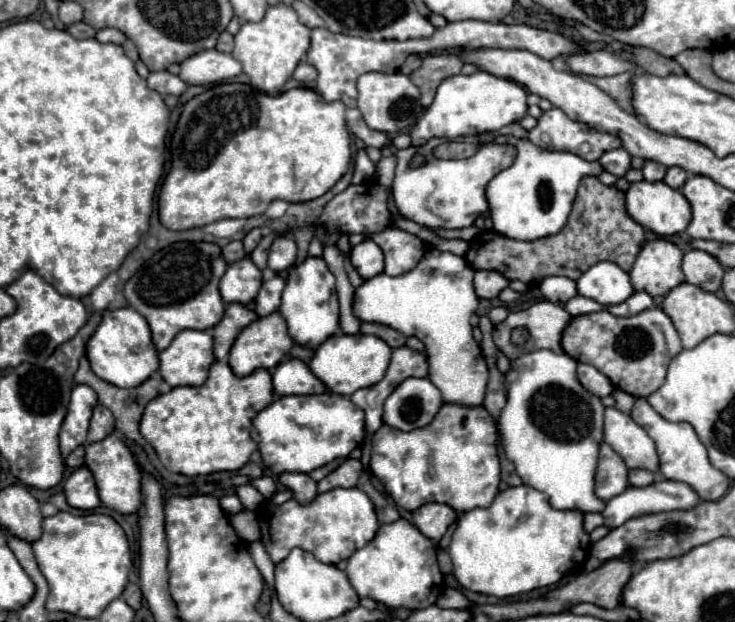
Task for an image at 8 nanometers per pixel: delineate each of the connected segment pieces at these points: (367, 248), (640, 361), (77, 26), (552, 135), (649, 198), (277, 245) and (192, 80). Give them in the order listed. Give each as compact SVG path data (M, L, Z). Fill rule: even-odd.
M364 239L360 245L356 245L352 249L350 261L352 261L352 265L356 267L356 271L360 273L362 279L376 277L378 273L384 271L382 249L372 239Z
M650 307L632 317L614 317L608 311L578 315L566 327L562 347L572 359L594 365L616 389L634 397L648 397L660 389L670 359L682 351L680 337L670 317L660 307Z
M78 21L78 23L72 23L68 27L68 33L72 37L76 37L76 39L88 39L88 37L94 37L96 35L96 29L90 27L90 25L86 25L86 23L82 23L82 21Z
M556 107L552 111L546 111L538 119L538 125L528 133L528 139L534 141L534 145L538 145L542 149L548 149L548 151L552 151L552 149L556 149L556 151L570 151L570 153L574 153L574 155L578 155L578 157L582 157L586 161L598 161L606 151L616 149L616 147L622 145L618 137L614 137L610 133L600 133L600 131L588 127L586 123L572 121L572 119L566 117L564 111L560 111Z
M664 181L632 183L630 189L626 191L626 209L628 209L630 217L634 217L634 221L638 221L644 229L650 229L652 233L662 235L662 237L686 231L686 227L692 219L692 209L690 209L688 199L680 191L670 189Z
M292 237L274 239L270 257L268 257L268 267L278 273L284 269L290 269L294 261L296 261L296 241Z
M216 49L188 57L180 69L180 77L188 85L214 85L242 73L242 65L230 53L220 53Z

